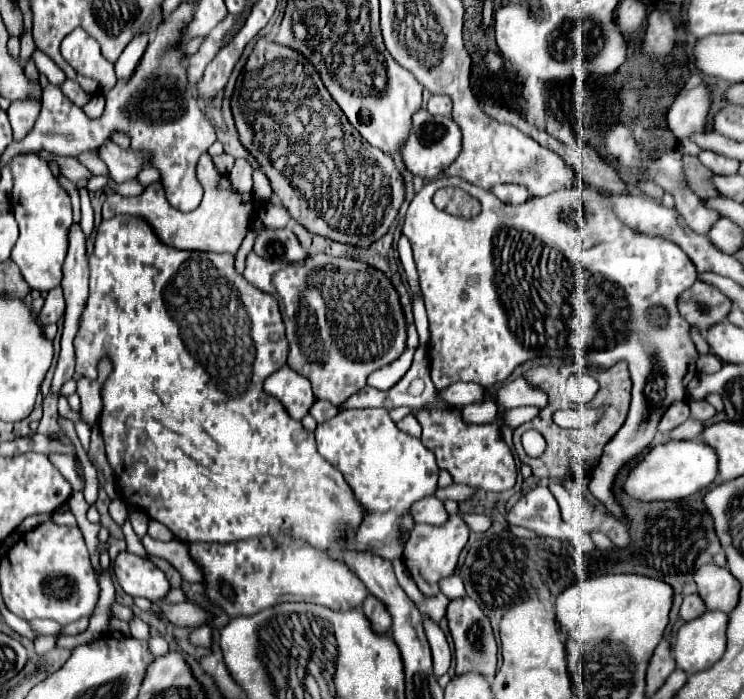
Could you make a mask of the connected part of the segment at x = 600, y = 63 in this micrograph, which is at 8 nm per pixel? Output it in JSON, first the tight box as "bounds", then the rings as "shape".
{"bounds":[589,32,627,74],"shape":[[[617,32],[615,36],[605,36],[605,38],[607,38],[603,42],[605,46],[599,50],[601,54],[595,54],[593,58],[589,58],[589,70],[595,74],[611,74],[625,60],[627,46],[625,46],[623,36]]]}

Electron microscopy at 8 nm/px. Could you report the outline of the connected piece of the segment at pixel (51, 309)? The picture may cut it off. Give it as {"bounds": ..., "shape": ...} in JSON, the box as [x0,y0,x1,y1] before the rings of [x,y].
{"bounds":[39,286,65,324],"shape":[[[57,286],[53,288],[47,298],[45,298],[45,304],[39,312],[39,320],[43,324],[55,324],[59,318],[63,318],[65,314],[65,298],[63,298],[63,288]]]}

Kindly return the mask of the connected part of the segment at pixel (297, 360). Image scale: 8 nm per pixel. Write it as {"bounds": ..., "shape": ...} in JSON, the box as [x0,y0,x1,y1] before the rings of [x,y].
{"bounds":[243,252,407,406],"shape":[[[251,252],[245,260],[243,276],[259,290],[281,300],[289,330],[287,364],[311,382],[313,394],[319,400],[341,406],[365,386],[373,370],[393,362],[405,350],[407,320],[399,292],[385,272],[367,262],[311,254],[301,264],[287,264],[269,262]]]}

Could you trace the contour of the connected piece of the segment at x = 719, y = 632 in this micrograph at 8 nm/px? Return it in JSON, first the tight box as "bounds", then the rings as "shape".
{"bounds":[673,610,727,674],"shape":[[[707,610],[703,616],[685,622],[673,642],[673,658],[685,674],[711,668],[725,652],[727,614]]]}

